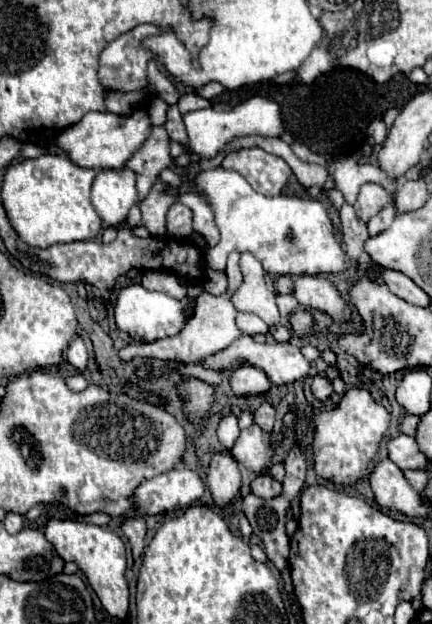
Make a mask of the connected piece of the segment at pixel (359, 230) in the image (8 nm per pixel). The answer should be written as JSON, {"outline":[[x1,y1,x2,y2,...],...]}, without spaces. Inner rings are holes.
{"outline":[[345,203,339,211,341,215,341,225,343,225,343,241,345,241,345,247,347,247,347,253,349,257,353,257,357,263,361,263,361,267,365,269,367,265,371,265,369,257,365,257,363,253,363,241,365,237,369,237,367,233,367,225,357,217,355,209]]}

